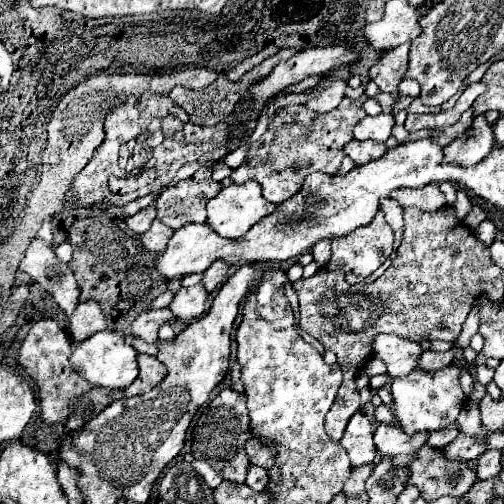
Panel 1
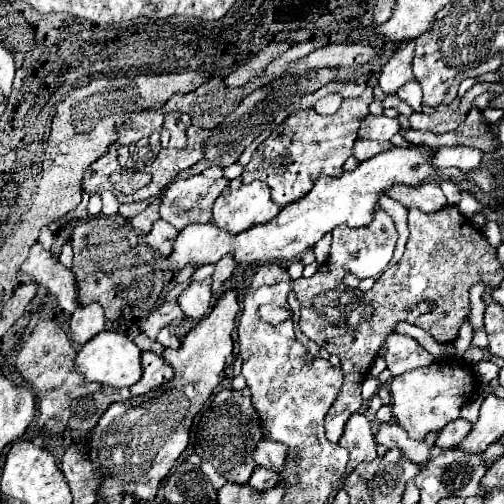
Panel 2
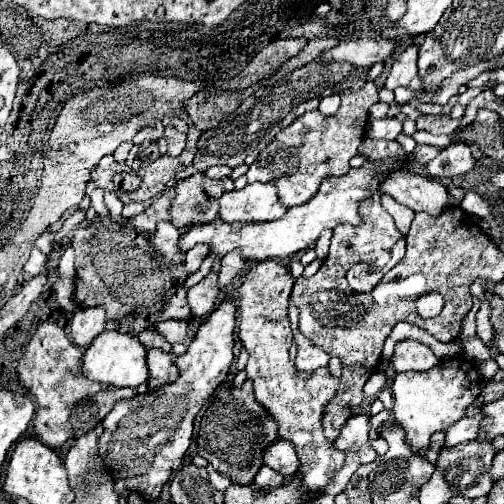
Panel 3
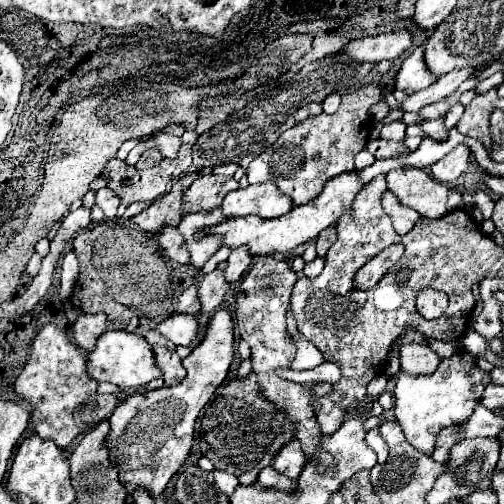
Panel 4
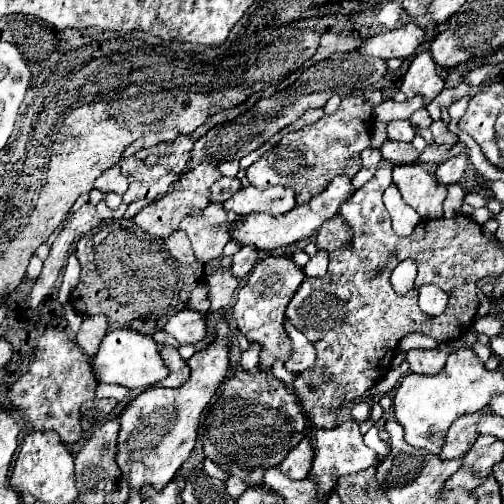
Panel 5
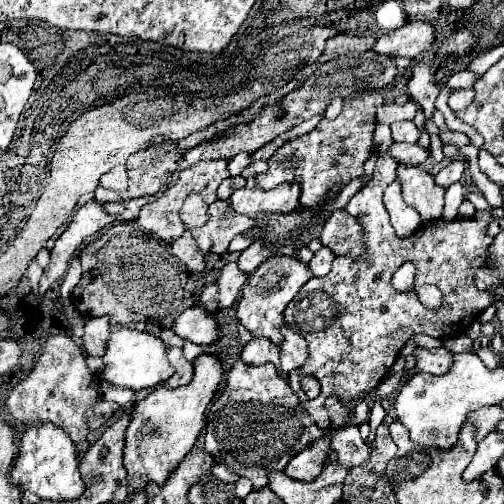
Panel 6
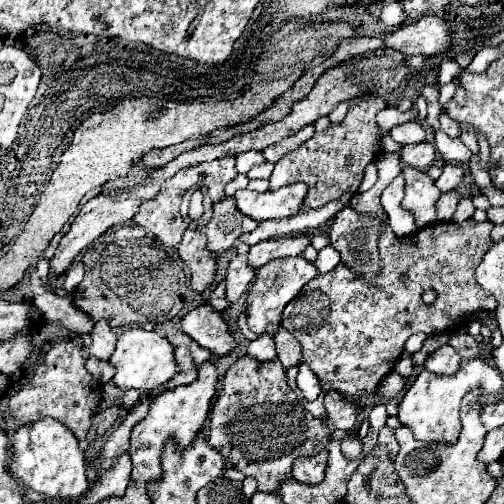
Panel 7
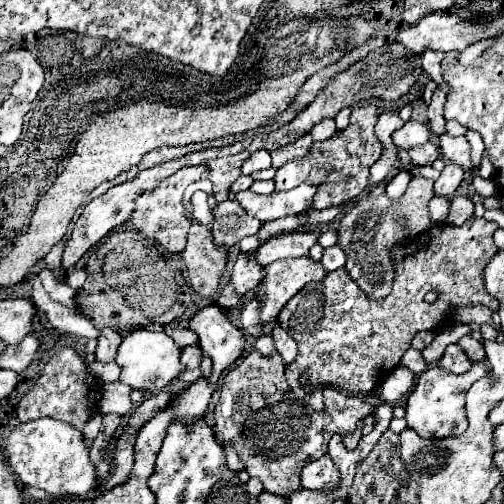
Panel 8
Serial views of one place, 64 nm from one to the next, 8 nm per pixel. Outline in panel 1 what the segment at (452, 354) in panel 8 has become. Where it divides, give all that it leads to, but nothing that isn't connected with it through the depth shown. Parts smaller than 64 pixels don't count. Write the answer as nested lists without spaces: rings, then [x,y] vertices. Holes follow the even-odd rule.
[[[378,334],[372,340],[372,358],[378,358],[388,366],[390,378],[402,378],[412,372],[420,354],[420,344],[392,334]]]

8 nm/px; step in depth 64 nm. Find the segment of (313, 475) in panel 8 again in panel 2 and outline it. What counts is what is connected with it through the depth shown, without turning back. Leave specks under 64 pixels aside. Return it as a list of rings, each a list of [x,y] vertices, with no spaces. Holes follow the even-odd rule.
[[[262,440],[256,444],[252,458],[258,466],[278,472],[280,468],[284,468],[284,444],[276,444],[274,440]]]

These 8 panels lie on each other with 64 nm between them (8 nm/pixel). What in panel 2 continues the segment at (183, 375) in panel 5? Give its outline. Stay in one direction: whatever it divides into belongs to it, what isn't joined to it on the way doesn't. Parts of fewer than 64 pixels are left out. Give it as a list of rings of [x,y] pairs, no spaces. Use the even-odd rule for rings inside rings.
[[[142,352],[142,378],[130,386],[130,394],[146,394],[152,388],[158,388],[160,384],[168,382],[172,378],[172,368],[156,354]]]

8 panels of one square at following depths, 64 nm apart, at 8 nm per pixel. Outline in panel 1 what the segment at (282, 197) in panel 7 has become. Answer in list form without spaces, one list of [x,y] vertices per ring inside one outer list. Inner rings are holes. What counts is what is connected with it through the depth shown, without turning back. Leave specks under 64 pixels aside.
[[[244,182],[244,184],[230,184],[226,188],[222,188],[212,200],[208,200],[206,204],[206,210],[208,210],[208,220],[206,224],[218,232],[220,236],[224,238],[230,238],[230,240],[238,240],[242,238],[260,218],[268,216],[270,212],[276,210],[276,206],[268,200],[264,200],[262,196],[262,190],[260,190],[260,184],[258,182]]]

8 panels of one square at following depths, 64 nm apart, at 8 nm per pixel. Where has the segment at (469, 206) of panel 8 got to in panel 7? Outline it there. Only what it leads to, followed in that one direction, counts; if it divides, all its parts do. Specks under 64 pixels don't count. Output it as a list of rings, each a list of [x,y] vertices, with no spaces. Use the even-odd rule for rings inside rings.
[[[462,198],[460,202],[458,202],[458,208],[456,208],[456,214],[454,214],[454,222],[464,222],[464,220],[470,220],[472,218],[472,214],[474,214],[474,204],[472,204],[472,200],[470,198]]]

